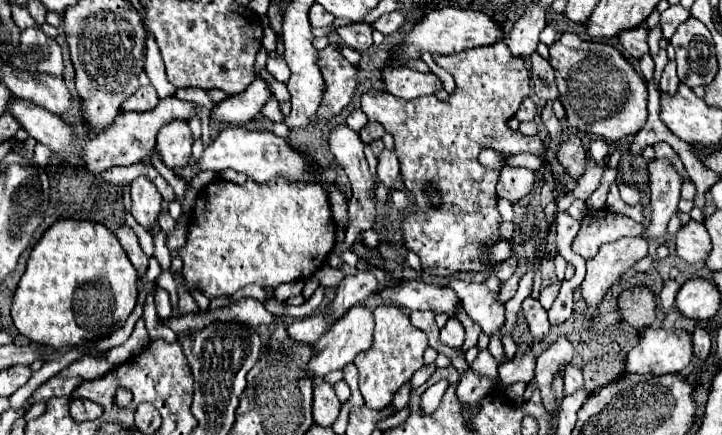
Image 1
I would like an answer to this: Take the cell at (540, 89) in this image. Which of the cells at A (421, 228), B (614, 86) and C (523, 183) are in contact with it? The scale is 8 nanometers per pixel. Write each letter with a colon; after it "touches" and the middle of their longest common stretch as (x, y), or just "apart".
A: touches (529, 73)
B: touches (553, 77)
C: apart

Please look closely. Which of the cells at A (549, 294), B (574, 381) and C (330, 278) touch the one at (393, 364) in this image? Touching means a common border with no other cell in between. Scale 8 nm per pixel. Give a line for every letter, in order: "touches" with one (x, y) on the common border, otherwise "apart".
A: apart
B: apart
C: apart

